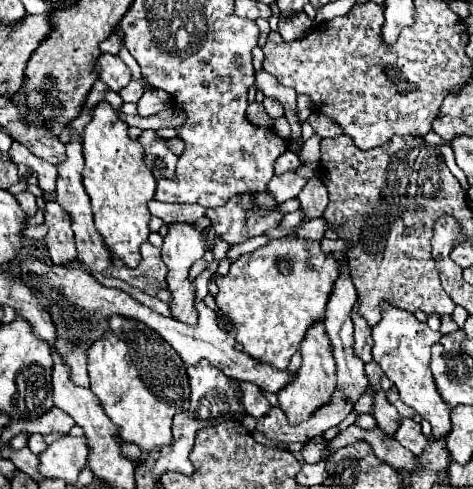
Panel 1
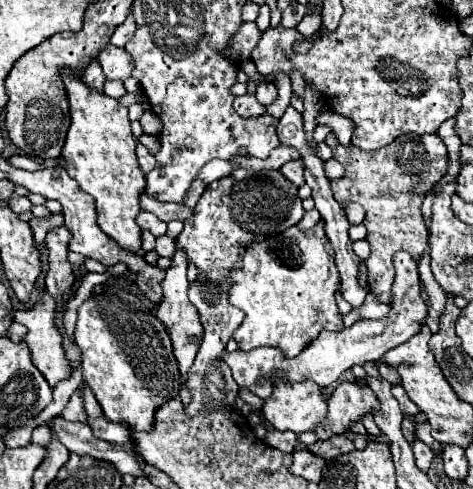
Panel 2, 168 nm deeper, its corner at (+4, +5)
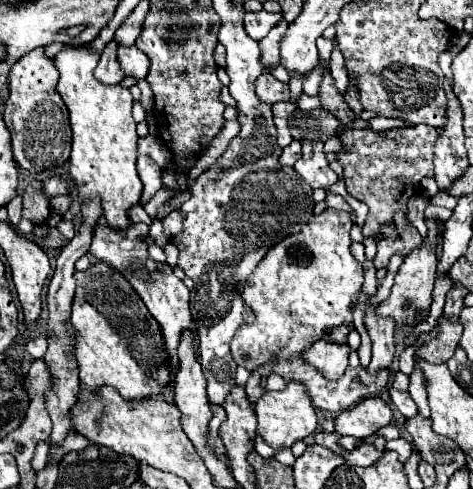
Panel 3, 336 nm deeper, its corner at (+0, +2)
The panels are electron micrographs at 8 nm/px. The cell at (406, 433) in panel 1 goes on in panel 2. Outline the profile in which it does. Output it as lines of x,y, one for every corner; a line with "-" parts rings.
417,435
413,437
413,453
415,453
415,461
417,461
419,469
429,471
429,465
431,465
431,459
433,459
433,451
429,451
429,447

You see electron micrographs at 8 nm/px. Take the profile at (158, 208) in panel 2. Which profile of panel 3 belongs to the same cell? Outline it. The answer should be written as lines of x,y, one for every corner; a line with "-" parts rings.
135,204
135,206
129,210
129,220
131,220
133,224
137,224
137,222
145,222
147,226
151,224
151,218
147,216
147,212
143,210
141,204

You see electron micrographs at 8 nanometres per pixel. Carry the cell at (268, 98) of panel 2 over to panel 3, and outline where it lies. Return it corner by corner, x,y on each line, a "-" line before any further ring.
263,74
257,78
257,96
267,104
287,102
291,98
289,86
285,82
279,82
273,74

